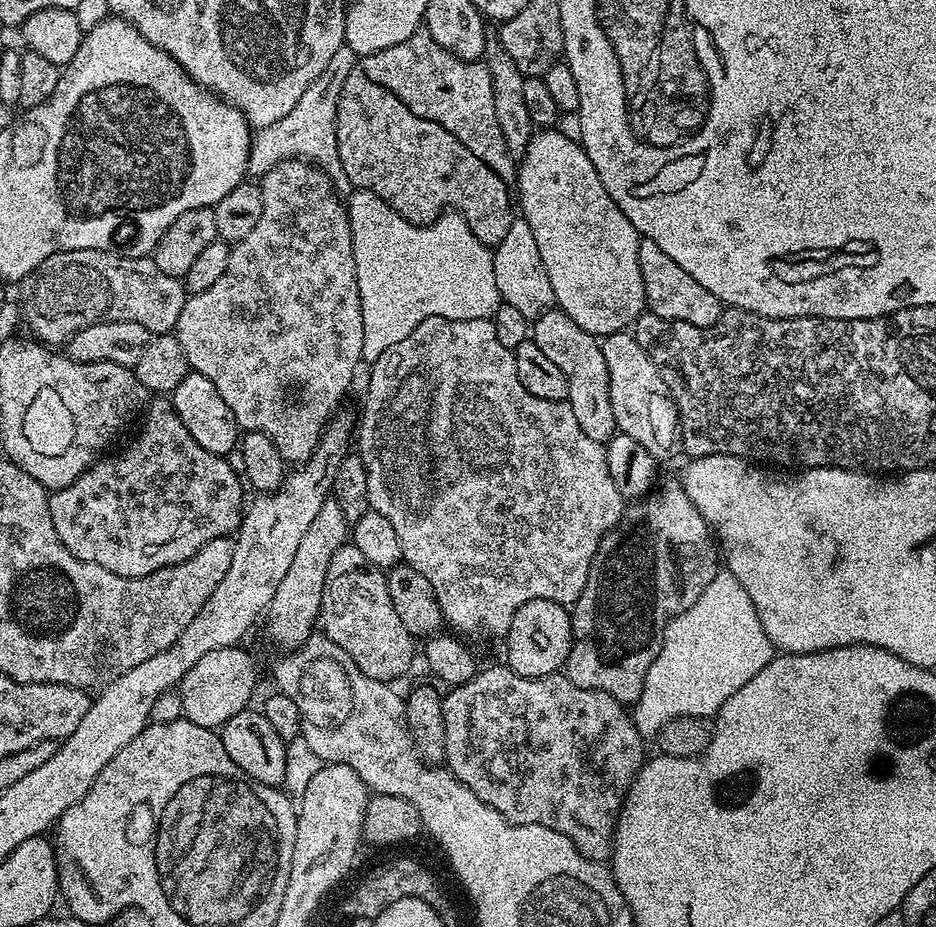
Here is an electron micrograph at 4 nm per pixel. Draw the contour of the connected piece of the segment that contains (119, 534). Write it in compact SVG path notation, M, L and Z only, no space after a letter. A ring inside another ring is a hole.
M171 399L153 400L156 401L143 409L140 433L117 456L101 455L92 467L74 478L70 486L55 489L48 498L54 534L62 538L62 546L66 546L74 558L94 562L94 566L102 566L102 570L110 570L110 574L130 578L186 562L186 558L198 554L206 542L231 537L240 527L246 507L245 485L241 477L230 470L227 459L202 450L202 446L190 438L190 430L186 430L182 418L178 418Z

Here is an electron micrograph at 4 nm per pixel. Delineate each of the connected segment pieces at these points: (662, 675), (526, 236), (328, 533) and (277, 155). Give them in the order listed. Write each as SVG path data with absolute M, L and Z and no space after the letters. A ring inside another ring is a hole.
M726 570L717 572L714 582L702 590L702 598L666 626L662 650L654 658L642 694L630 712L636 729L645 738L656 738L674 718L715 717L726 698L742 690L773 655L770 638L758 622L750 594L742 590L742 582Z
M523 218L513 219L510 230L506 230L506 238L495 245L492 252L491 283L496 284L500 291L499 299L503 303L516 307L529 318L538 317L555 305L550 277L546 274L546 266L542 266L542 254L538 254L538 242Z
M331 498L324 500L302 537L302 542L298 542L298 551L268 604L268 636L278 647L284 648L280 650L300 648L314 634L315 628L312 627L317 627L320 618L322 590L326 586L326 570L330 570L330 558L338 554L338 550L349 540L350 525L338 507L338 502Z
M347 45L338 48L338 54L330 58L330 66L317 80L306 86L306 94L298 98L298 106L286 114L274 126L259 129L253 135L252 148L248 152L248 172L259 178L268 173L283 160L306 160L323 170L332 180L337 193L349 191L346 170L342 170L342 158L338 154L338 138L336 137L336 115L338 114L338 98L344 85L346 74L353 68L357 57Z

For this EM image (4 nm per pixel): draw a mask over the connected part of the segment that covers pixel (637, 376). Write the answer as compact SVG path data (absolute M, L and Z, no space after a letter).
M628 330L603 337L600 349L602 358L606 358L606 370L610 378L610 406L614 410L617 429L630 434L634 442L650 450L657 462L681 455L680 416L676 413L676 404L672 401L666 382L662 382L662 374L658 374L658 366L650 362L650 354L642 350L635 335Z

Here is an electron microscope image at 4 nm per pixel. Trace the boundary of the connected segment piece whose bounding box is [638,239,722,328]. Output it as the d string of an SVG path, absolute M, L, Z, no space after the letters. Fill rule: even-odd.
M641 239L638 246L638 266L642 270L642 286L644 287L644 303L647 311L658 314L658 318L666 318L674 322L690 322L690 326L709 328L718 322L722 305L706 286L698 286L695 278L690 278L670 254L665 254L653 240Z

